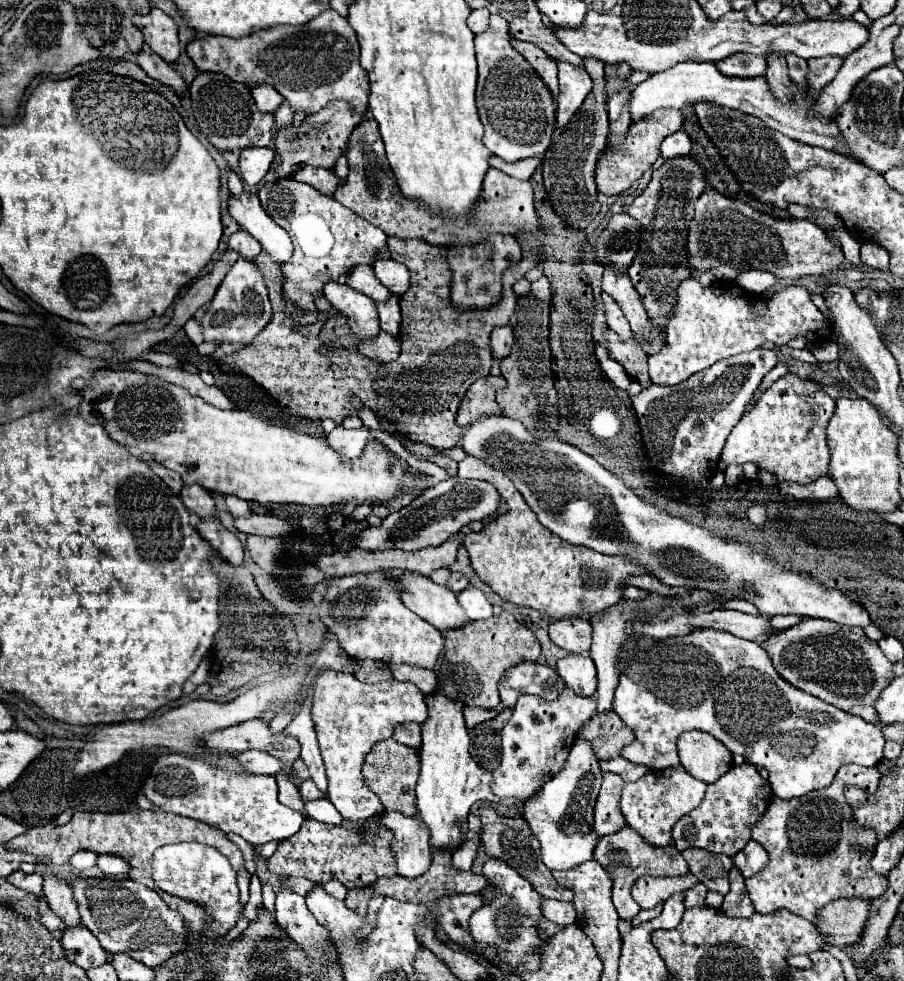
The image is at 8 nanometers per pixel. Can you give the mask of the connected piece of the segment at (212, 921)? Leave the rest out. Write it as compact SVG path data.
M183 842L156 849L152 857L152 879L160 891L166 891L182 901L192 901L204 909L204 913L210 917L204 925L204 933L209 937L226 936L243 914L244 905L240 903L236 871L214 847Z

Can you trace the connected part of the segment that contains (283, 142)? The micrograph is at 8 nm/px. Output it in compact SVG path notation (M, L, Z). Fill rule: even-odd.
M332 101L324 109L320 109L320 113L314 113L312 117L304 117L300 125L286 125L284 129L278 129L272 141L272 149L280 157L280 165L276 167L274 175L278 179L292 177L292 173L296 173L300 165L334 169L338 157L344 153L344 147L352 129L364 119L366 115L356 117L356 113L352 113L352 109L344 105L344 101Z

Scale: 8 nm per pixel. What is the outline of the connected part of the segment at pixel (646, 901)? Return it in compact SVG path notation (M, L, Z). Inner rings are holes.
M692 873L682 877L640 877L632 887L632 897L642 909L652 909L672 893L686 891L696 883L698 879Z

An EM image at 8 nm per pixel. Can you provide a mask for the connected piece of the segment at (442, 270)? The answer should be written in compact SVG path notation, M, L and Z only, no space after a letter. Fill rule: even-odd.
M388 237L388 247L392 259L406 265L411 277L410 289L400 297L402 353L396 361L376 363L366 359L348 339L346 349L328 349L318 337L294 333L300 325L296 319L284 313L274 313L272 321L258 333L254 343L222 359L222 367L238 369L240 373L256 379L256 383L260 383L288 415L308 419L330 417L334 421L342 421L346 415L354 413L350 395L358 395L376 415L388 417L388 421L396 425L398 433L412 435L412 441L420 441L436 449L450 449L460 441L456 413L462 397L474 381L490 375L490 333L494 327L508 325L508 319L516 309L516 293L512 285L516 279L524 277L524 273L530 271L540 257L526 255L518 265L504 273L502 299L496 305L488 309L458 311L450 301L452 271L446 261L444 247L428 245L420 239L400 237Z

